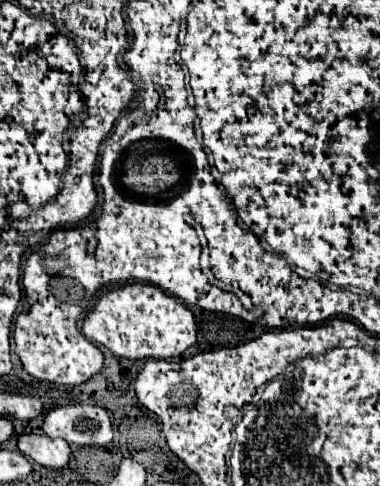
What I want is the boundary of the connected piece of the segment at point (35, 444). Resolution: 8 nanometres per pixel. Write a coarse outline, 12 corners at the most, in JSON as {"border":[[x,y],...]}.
{"border":[[17,438],[19,452],[41,466],[63,468],[71,448],[61,438]]}

